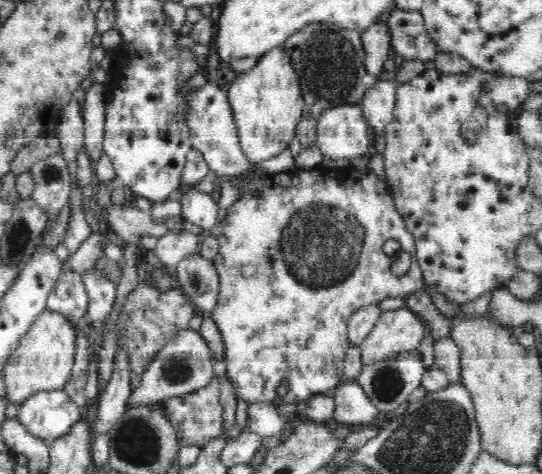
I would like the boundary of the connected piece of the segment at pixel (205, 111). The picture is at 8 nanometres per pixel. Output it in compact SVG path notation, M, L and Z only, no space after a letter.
M208 83L200 87L191 93L188 101L190 138L192 138L193 147L202 153L209 168L217 176L223 176L227 179L229 175L236 174L240 176L251 171L263 170L266 173L274 173L295 168L295 160L289 148L286 151L282 151L280 155L276 155L276 157L271 157L255 164L248 161L239 144L236 124L234 124L234 114L232 114L227 92L222 91L218 85Z

